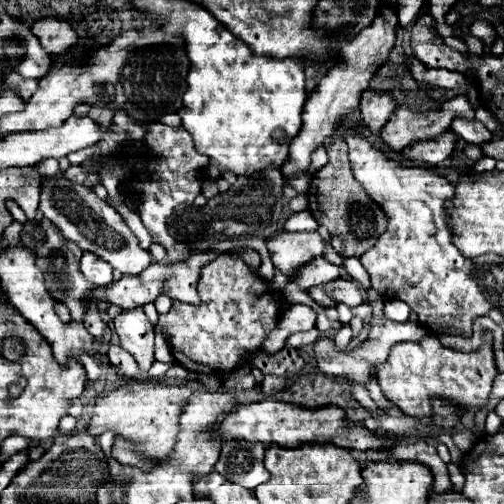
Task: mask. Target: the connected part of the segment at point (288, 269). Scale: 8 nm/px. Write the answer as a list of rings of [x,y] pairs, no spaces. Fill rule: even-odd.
[[[280,231],[272,239],[266,239],[266,247],[274,267],[286,277],[292,277],[298,267],[324,253],[324,241],[318,233]]]

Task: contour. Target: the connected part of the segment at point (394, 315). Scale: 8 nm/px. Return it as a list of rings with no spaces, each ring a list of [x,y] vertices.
[[[393,299],[385,303],[383,313],[390,320],[404,322],[409,319],[411,309],[400,299]]]

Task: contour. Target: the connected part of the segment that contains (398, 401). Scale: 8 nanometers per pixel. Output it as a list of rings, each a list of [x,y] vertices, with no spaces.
[[[492,333],[482,335],[482,345],[474,353],[462,353],[442,347],[438,337],[426,335],[420,341],[396,343],[390,349],[386,363],[376,365],[376,379],[382,387],[386,399],[400,407],[402,413],[410,417],[430,417],[432,397],[442,397],[454,401],[466,411],[476,411],[488,403],[492,381],[498,375],[492,353]]]

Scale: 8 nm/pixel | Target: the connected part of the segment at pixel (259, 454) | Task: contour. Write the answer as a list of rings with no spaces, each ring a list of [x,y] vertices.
[[[224,441],[222,453],[216,463],[216,471],[232,483],[240,483],[244,489],[254,489],[268,481],[270,475],[262,463],[266,445],[250,441]]]

